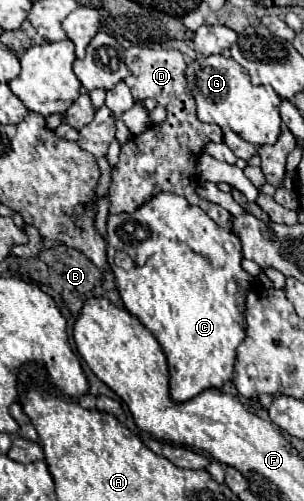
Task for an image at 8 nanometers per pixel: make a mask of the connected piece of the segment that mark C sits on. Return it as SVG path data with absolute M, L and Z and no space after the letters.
M171 192L155 194L135 214L109 216L107 264L115 274L125 308L141 320L163 348L171 376L171 398L175 402L191 400L207 388L221 388L233 378L235 348L245 338L245 294L253 282L241 268L241 260L241 242L233 232L217 226L199 206L191 206L183 196Z

